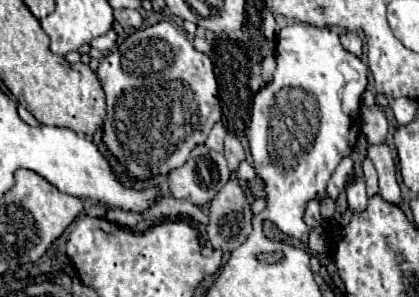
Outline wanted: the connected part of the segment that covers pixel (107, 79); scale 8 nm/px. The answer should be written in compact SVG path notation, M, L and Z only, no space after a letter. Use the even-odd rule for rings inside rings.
M169 22L137 30L115 52L107 54L97 68L99 82L107 96L107 116L103 122L103 142L113 158L123 166L125 174L133 180L149 180L151 176L169 174L183 166L191 150L205 142L209 130L221 120L217 80L213 62L197 52L191 40Z

